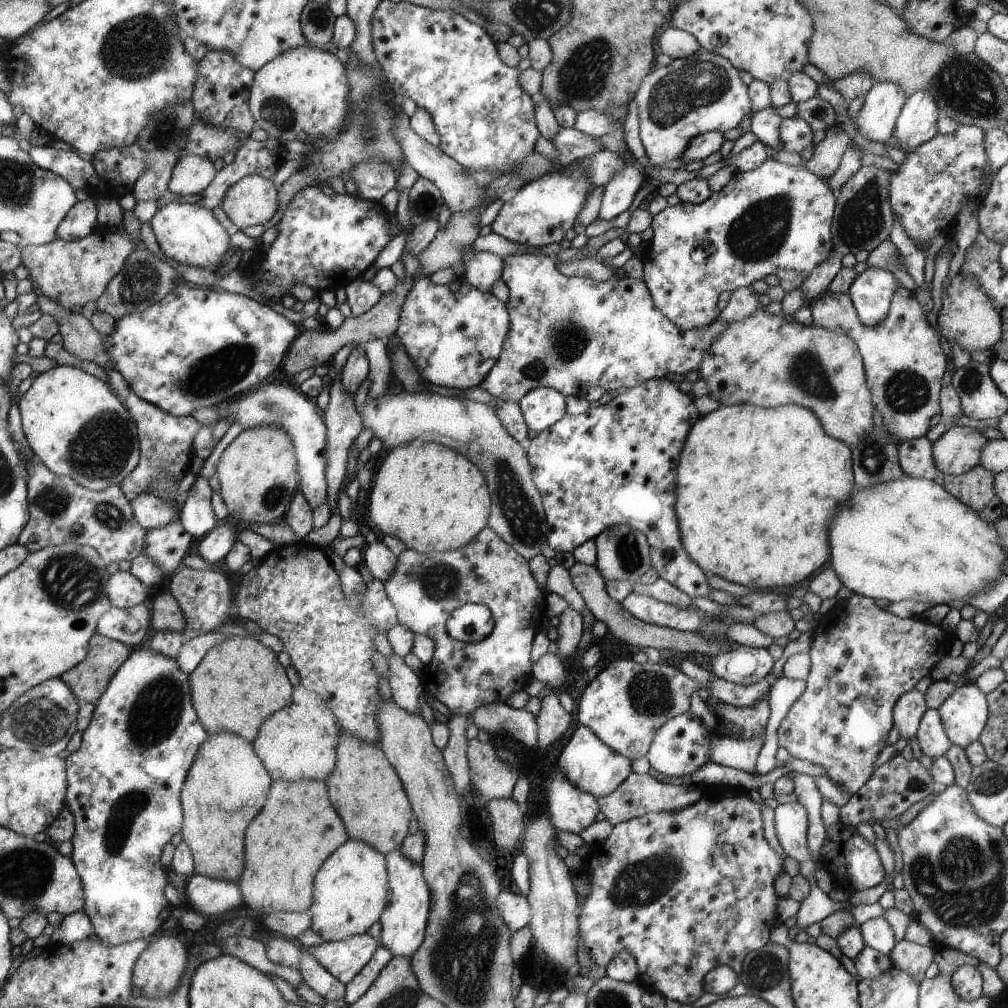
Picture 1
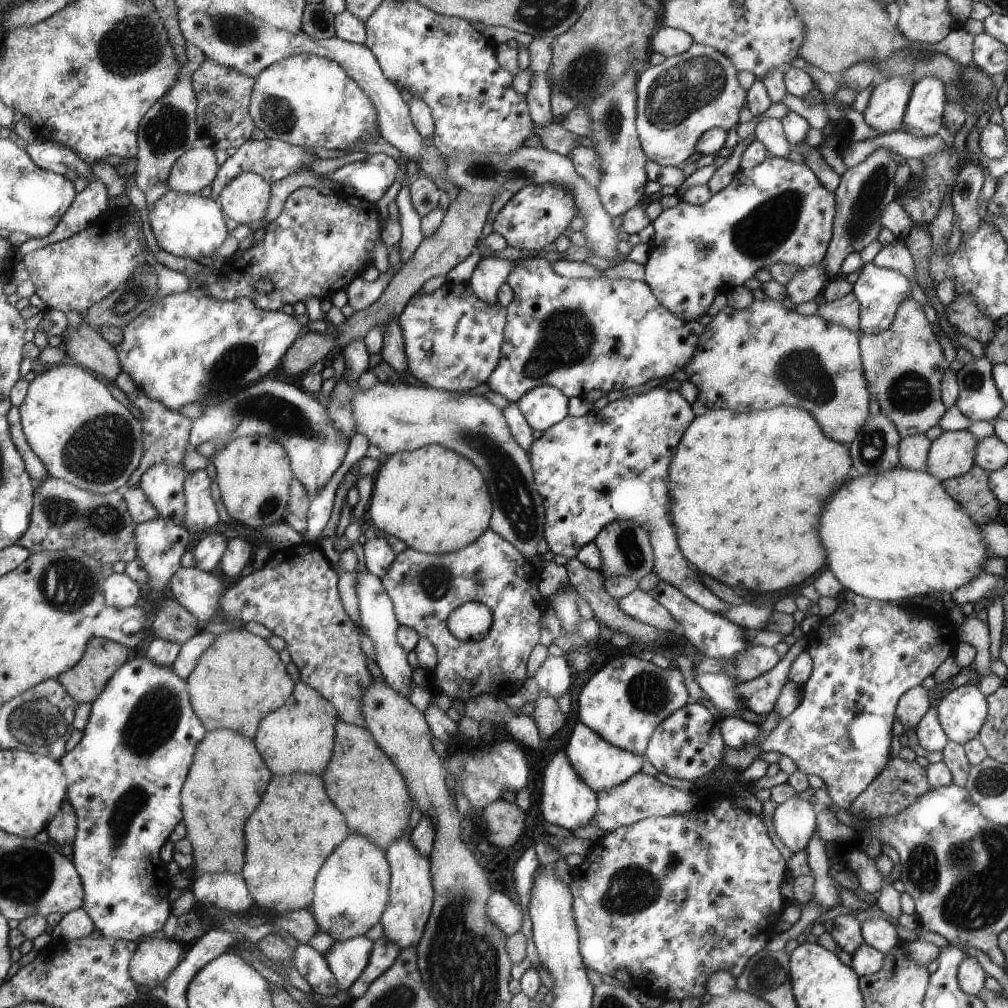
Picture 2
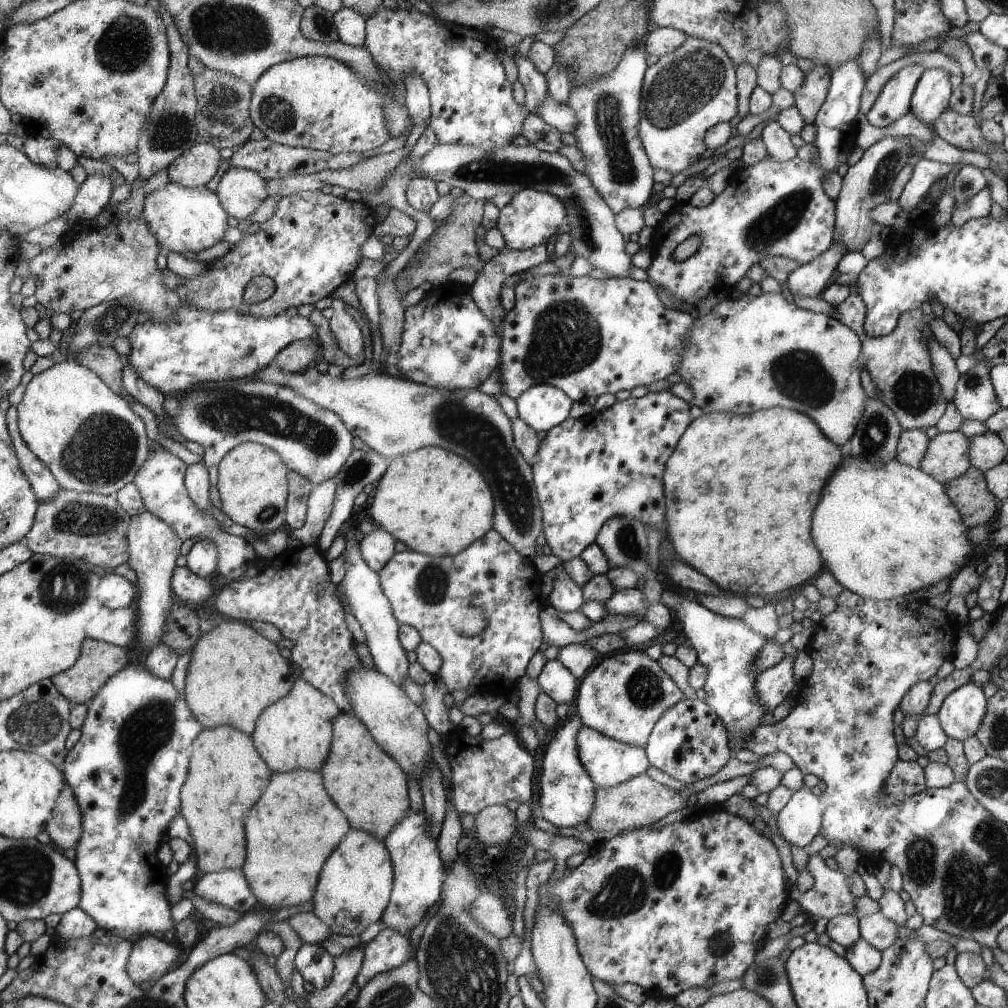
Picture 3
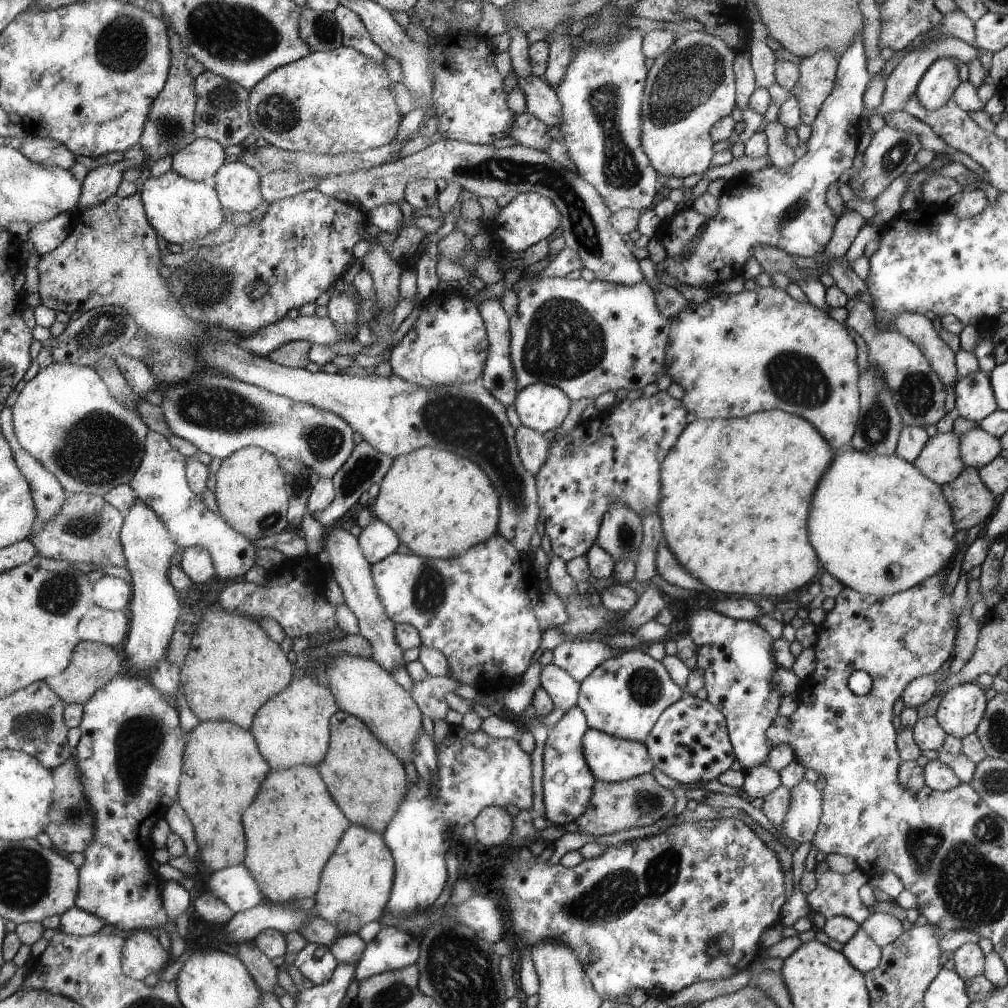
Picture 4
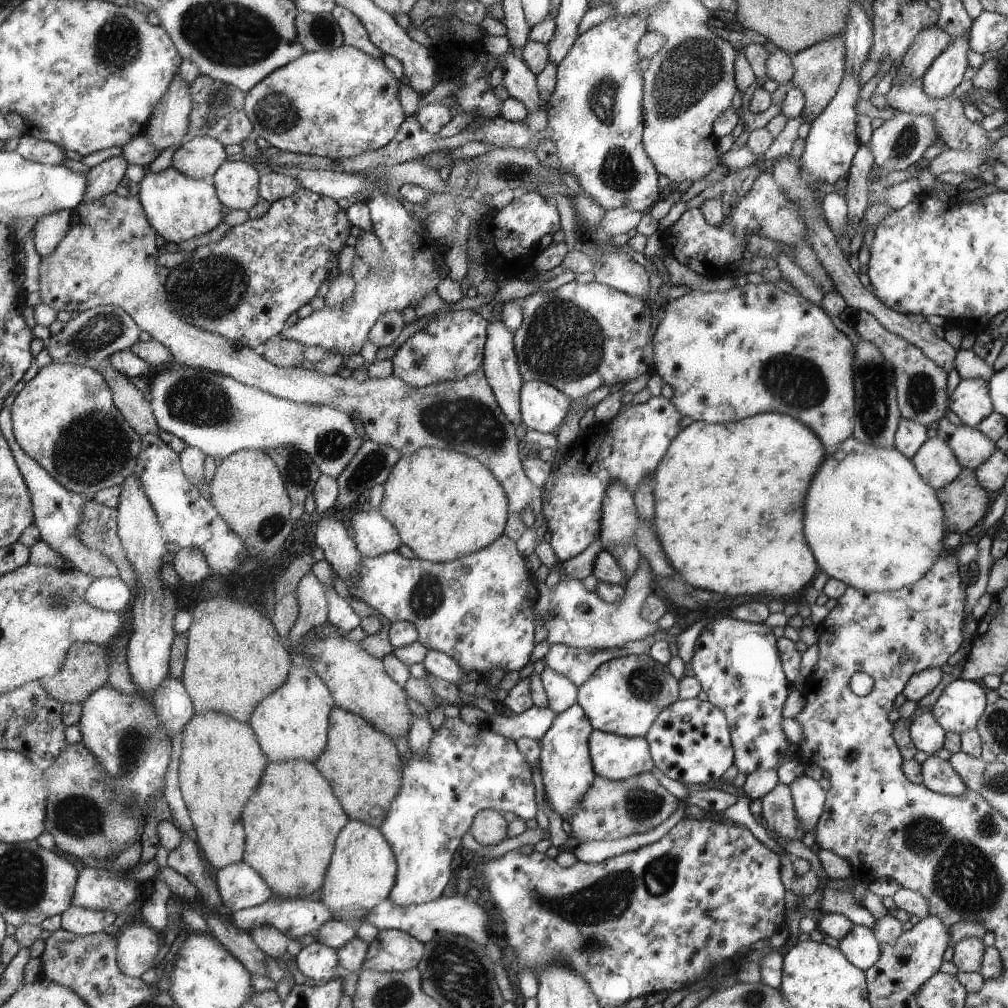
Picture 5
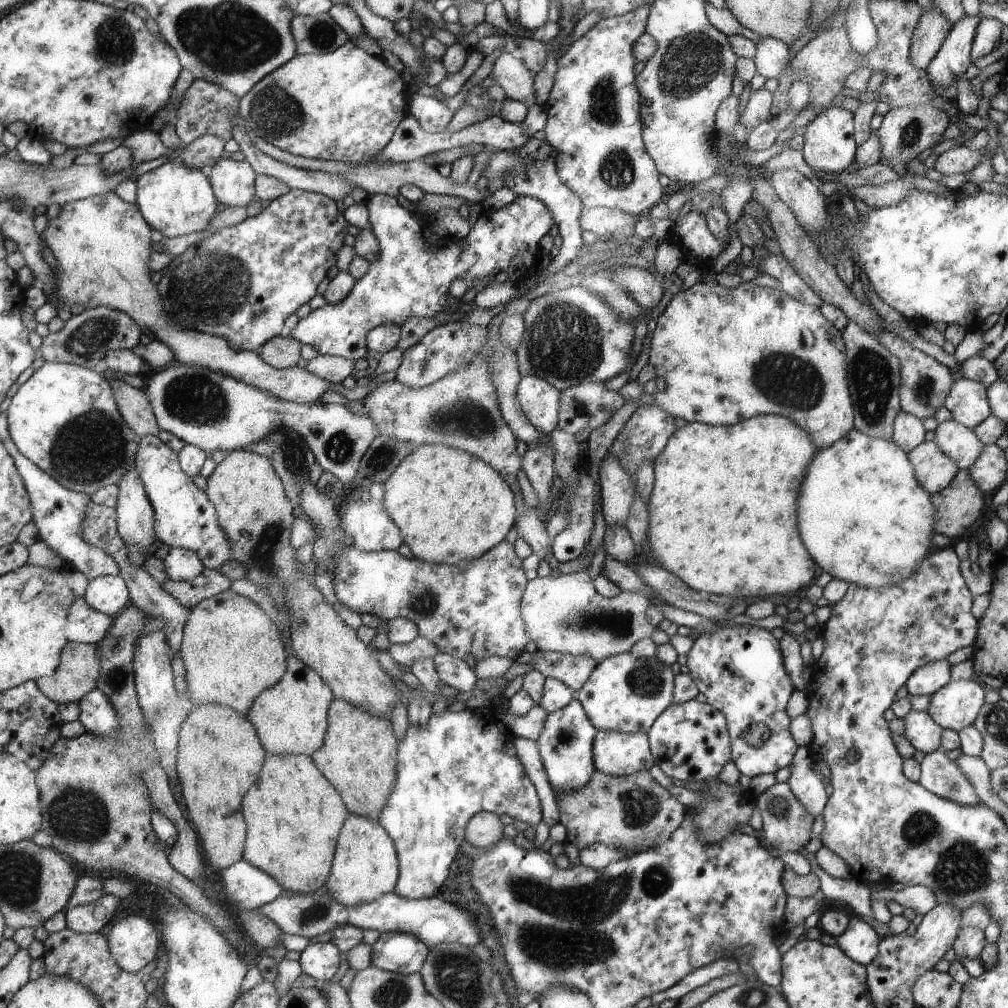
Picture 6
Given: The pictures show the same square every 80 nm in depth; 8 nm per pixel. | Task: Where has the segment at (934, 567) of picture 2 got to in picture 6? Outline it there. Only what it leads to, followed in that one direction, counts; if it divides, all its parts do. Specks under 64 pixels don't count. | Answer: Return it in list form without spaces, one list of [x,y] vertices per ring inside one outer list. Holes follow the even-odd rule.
[[[855,427],[847,435],[841,436],[835,443],[827,448],[820,449],[809,463],[809,472],[805,472],[805,484],[801,484],[801,496],[797,498],[797,528],[801,526],[801,540],[805,542],[808,553],[816,560],[817,566],[823,572],[828,572],[832,577],[855,583],[865,588],[888,587],[900,583],[909,578],[924,562],[924,558],[930,554],[931,534],[933,534],[933,514],[936,514],[932,504],[931,495],[920,485],[916,479],[915,469],[908,459],[908,453],[893,444],[892,441],[884,441],[875,437],[861,434]]]

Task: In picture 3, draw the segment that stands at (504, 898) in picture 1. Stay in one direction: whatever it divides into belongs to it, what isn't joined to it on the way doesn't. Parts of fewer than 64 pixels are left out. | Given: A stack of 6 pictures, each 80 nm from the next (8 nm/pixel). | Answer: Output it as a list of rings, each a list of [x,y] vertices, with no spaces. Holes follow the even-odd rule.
[[[486,892],[474,901],[469,912],[477,925],[499,940],[511,934],[513,921],[499,896]]]

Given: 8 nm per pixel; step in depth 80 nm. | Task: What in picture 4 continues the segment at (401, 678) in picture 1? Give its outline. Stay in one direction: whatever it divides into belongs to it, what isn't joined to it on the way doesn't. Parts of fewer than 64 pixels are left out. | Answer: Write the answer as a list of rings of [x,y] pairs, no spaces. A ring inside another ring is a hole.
[[[339,526],[336,528],[333,528],[333,530],[326,530],[324,533],[324,537],[326,537],[326,533],[329,532],[329,538],[327,538],[327,550],[329,550],[329,562],[327,564],[327,567],[329,568],[329,572],[331,577],[335,580],[336,584],[339,586],[339,588],[342,590],[342,596],[343,596],[343,602],[345,605],[347,605],[347,608],[353,612],[353,614],[356,616],[357,622],[358,622],[358,627],[359,627],[359,635],[361,635],[363,638],[367,639],[367,642],[369,642],[370,647],[371,647],[371,659],[373,659],[378,665],[381,665],[381,668],[384,668],[388,673],[392,671],[395,667],[398,667],[399,665],[405,664],[404,660],[402,659],[402,650],[397,646],[397,643],[395,642],[394,639],[394,626],[395,623],[386,615],[385,609],[382,607],[382,600],[377,596],[373,581],[372,581],[372,576],[371,576],[371,571],[370,571],[370,564],[365,560],[365,557],[362,555],[362,550],[360,549],[359,543],[357,542],[357,539],[352,537],[350,533],[347,531],[344,531],[341,529]]]

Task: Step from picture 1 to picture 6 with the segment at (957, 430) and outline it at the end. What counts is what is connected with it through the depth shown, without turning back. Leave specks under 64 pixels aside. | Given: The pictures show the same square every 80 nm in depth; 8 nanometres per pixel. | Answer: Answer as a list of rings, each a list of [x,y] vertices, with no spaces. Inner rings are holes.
[[[923,441],[908,452],[916,479],[930,494],[948,486],[959,470],[952,457],[947,456],[935,441]]]

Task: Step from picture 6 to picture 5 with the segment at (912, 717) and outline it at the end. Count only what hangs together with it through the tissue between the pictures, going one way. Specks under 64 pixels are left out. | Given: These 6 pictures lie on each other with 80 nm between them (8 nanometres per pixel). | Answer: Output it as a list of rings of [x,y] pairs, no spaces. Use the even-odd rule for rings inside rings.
[[[925,711],[919,716],[912,716],[909,725],[909,736],[916,750],[921,750],[927,755],[941,749],[946,731],[941,728],[936,717],[931,712]]]

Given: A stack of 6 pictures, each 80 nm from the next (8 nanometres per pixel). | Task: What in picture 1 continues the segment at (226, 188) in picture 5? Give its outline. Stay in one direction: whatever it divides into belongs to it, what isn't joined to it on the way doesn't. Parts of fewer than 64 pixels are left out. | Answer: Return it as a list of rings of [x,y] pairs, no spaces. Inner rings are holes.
[[[249,175],[236,182],[222,202],[222,210],[239,229],[267,224],[279,207],[278,186],[270,178],[259,175]]]

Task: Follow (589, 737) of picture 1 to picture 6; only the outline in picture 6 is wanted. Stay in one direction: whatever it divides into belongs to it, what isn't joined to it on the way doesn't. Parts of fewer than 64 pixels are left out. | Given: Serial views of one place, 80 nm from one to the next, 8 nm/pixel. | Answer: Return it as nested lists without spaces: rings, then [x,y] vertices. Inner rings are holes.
[[[598,730],[592,753],[596,770],[614,777],[648,771],[655,764],[648,747],[647,731],[622,733]]]

